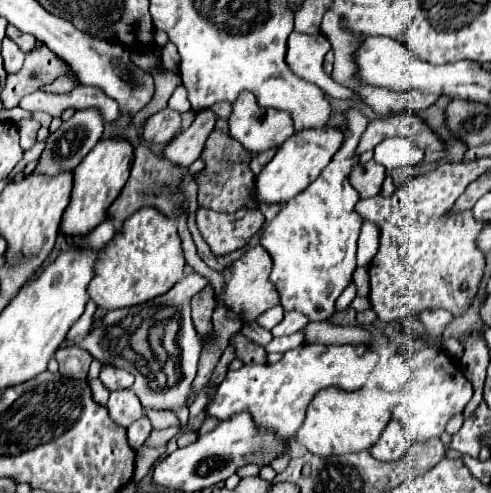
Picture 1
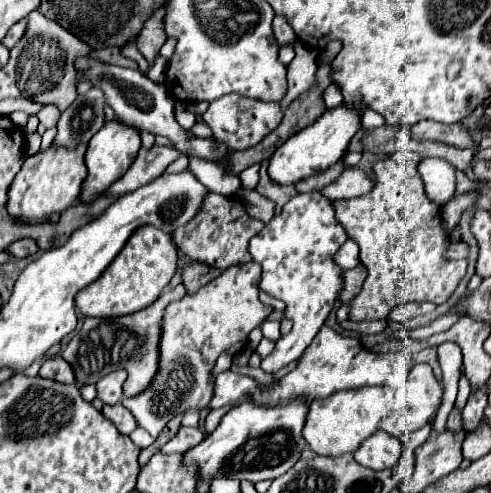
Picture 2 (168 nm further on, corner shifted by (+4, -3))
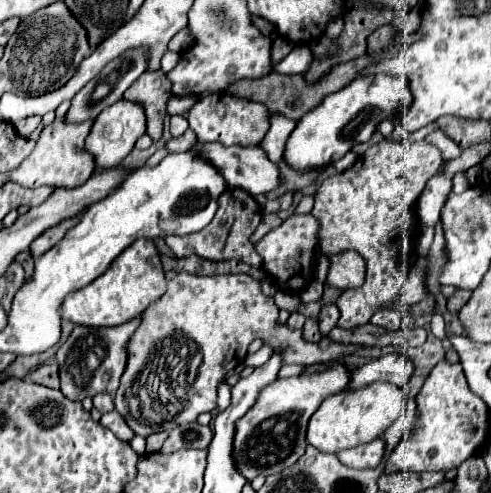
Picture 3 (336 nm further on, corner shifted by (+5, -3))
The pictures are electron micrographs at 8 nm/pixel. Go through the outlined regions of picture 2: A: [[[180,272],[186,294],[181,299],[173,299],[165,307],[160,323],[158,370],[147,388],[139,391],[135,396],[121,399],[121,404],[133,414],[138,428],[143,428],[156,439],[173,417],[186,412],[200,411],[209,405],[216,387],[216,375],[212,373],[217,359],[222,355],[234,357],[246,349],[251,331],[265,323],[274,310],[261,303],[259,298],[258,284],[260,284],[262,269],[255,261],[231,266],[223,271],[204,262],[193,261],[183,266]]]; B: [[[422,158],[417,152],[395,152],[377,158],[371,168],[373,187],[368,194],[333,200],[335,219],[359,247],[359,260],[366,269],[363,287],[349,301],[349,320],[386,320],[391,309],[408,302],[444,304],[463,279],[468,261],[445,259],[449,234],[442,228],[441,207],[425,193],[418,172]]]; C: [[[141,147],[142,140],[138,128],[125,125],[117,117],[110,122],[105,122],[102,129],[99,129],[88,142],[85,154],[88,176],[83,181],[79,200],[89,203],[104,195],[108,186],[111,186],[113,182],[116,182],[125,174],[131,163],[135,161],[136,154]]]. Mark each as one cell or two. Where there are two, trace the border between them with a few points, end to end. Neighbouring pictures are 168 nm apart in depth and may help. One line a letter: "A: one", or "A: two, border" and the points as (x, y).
A: two, border (222, 272), (192, 293), (186, 292)
B: one
C: one

